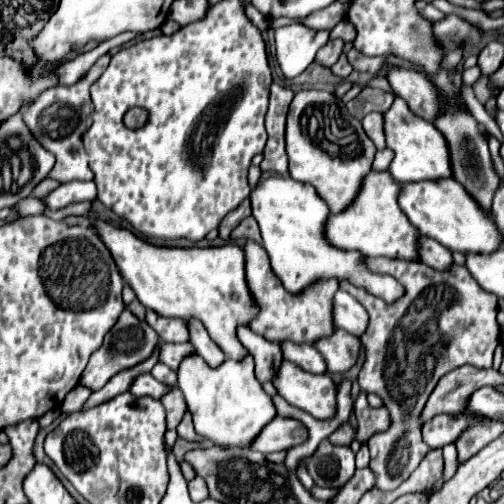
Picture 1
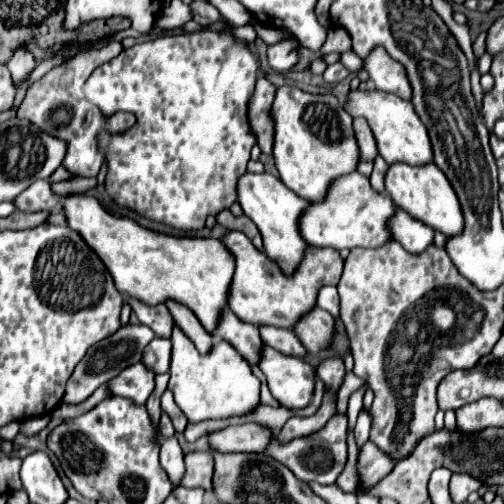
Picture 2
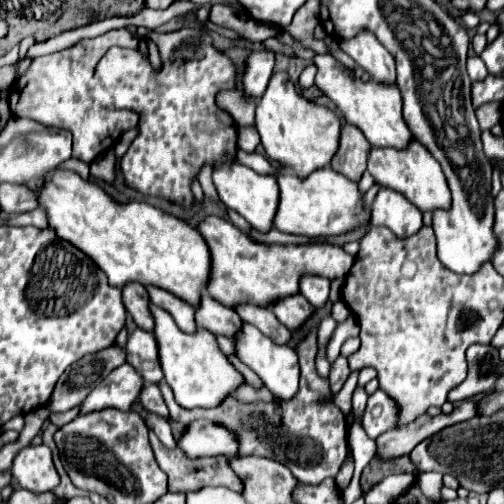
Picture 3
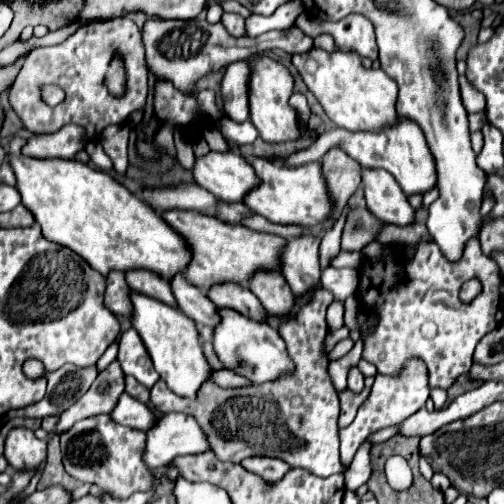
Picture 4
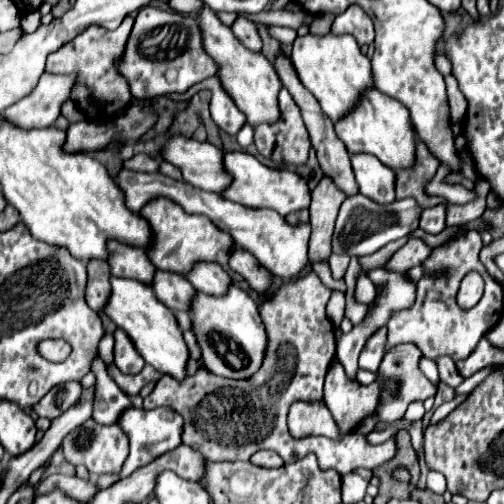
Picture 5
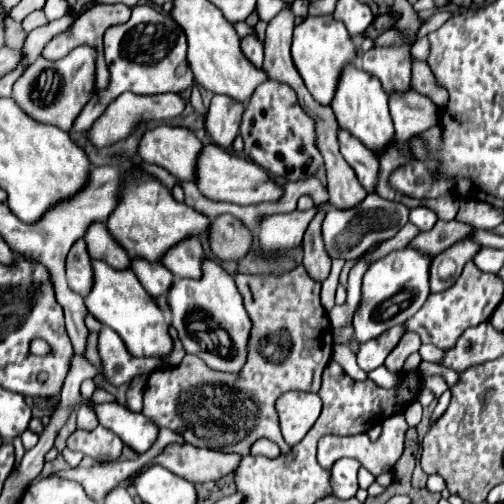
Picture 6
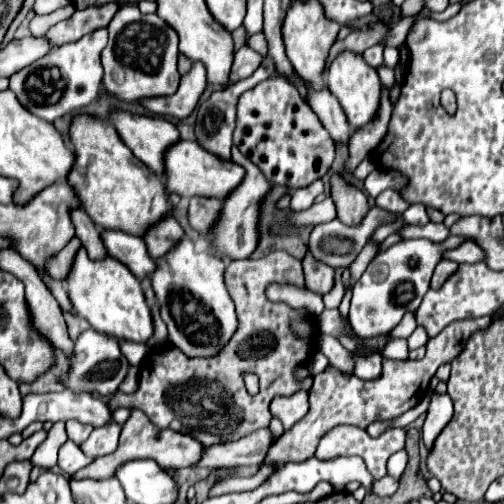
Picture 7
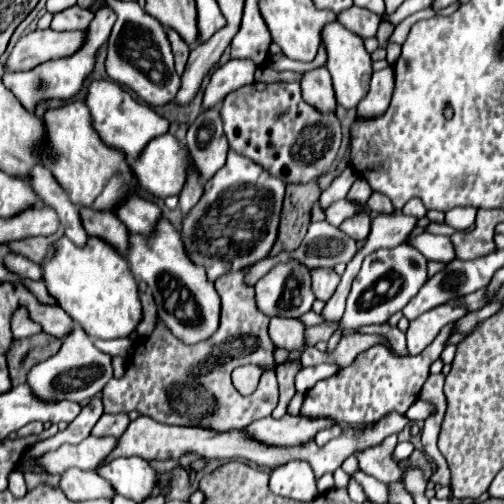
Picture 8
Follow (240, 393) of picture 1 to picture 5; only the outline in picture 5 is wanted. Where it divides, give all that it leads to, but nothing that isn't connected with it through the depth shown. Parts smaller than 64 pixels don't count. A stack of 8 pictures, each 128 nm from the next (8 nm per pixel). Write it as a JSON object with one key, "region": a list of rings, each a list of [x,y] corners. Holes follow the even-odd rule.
{"region":[[[112,276],[112,296],[104,308],[104,312],[122,328],[134,342],[140,356],[150,364],[156,372],[168,374],[174,380],[182,382],[186,380],[186,366],[190,360],[190,350],[184,342],[182,330],[178,326],[178,320],[170,308],[166,308],[160,300],[156,300],[156,294],[150,286],[140,284],[138,280],[124,280]]]}

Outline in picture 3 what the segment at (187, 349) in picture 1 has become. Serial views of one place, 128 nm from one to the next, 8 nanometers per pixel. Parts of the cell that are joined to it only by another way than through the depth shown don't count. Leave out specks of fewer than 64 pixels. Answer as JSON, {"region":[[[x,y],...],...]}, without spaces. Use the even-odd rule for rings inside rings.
{"region":[[[140,328],[134,330],[128,336],[126,350],[128,350],[128,364],[132,364],[144,376],[146,384],[156,384],[164,378],[158,356],[158,342],[154,334],[144,332]]]}

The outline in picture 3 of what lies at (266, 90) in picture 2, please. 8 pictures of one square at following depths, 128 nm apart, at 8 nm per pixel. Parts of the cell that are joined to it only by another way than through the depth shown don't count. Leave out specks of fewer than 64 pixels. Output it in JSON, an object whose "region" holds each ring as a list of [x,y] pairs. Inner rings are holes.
{"region":[[[242,88],[236,92],[222,92],[220,98],[220,106],[230,112],[230,116],[236,120],[238,126],[254,126],[254,112],[256,112],[256,104],[260,98],[248,96]]]}

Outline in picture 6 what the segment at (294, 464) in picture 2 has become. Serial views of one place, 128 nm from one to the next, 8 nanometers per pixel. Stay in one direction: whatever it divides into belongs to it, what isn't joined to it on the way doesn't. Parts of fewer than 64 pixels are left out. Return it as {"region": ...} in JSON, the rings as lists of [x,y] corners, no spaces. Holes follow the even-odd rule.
{"region":[[[296,266],[284,276],[252,276],[252,274],[236,274],[236,284],[240,294],[244,296],[244,304],[248,314],[252,316],[252,340],[248,344],[248,364],[244,364],[244,372],[238,376],[220,374],[208,368],[198,356],[186,354],[180,368],[176,370],[154,370],[148,376],[144,388],[144,408],[150,420],[160,424],[160,428],[170,428],[178,432],[188,444],[228,454],[240,454],[246,458],[256,440],[268,438],[278,444],[280,452],[286,454],[286,440],[280,432],[276,400],[290,390],[320,390],[322,372],[332,358],[332,326],[326,316],[326,310],[320,304],[320,288],[322,284],[310,278],[304,266]],[[394,414],[390,418],[386,418],[382,422],[382,436],[372,442],[368,438],[368,434],[356,434],[356,436],[324,436],[318,444],[318,464],[322,468],[332,468],[336,460],[340,458],[354,458],[358,460],[366,470],[370,470],[374,476],[382,474],[382,472],[388,472],[396,460],[402,456],[402,450],[404,450],[404,434],[408,430],[408,424],[404,420],[404,416],[400,414]]]}

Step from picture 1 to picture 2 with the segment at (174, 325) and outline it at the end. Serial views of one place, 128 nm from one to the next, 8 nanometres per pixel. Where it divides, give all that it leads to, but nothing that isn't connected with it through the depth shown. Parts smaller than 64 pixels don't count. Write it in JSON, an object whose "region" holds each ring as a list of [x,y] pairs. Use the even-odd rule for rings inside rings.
{"region":[[[130,298],[128,302],[130,302],[132,310],[136,312],[140,324],[146,324],[148,328],[152,328],[154,334],[160,338],[172,336],[172,328],[176,322],[164,304],[158,304],[158,308],[148,308],[146,304],[140,304],[140,300]]]}

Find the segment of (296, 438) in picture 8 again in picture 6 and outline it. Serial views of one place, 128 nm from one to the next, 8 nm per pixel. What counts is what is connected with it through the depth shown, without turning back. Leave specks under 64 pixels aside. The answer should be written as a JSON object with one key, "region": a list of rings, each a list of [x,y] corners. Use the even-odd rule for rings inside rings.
{"region":[[[168,444],[162,454],[146,464],[146,468],[152,468],[154,464],[164,466],[176,476],[198,484],[232,474],[236,470],[236,464],[240,464],[240,456],[208,452],[206,448],[196,448],[192,444]]]}

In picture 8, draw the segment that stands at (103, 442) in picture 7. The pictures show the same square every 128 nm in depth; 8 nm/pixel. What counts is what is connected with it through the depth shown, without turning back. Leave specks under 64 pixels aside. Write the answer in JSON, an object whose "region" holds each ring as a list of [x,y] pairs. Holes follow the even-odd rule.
{"region":[[[102,414],[102,418],[96,422],[96,426],[92,428],[92,436],[114,436],[114,438],[120,438],[128,426],[128,416],[126,414],[118,414],[118,416],[112,416],[112,414]]]}

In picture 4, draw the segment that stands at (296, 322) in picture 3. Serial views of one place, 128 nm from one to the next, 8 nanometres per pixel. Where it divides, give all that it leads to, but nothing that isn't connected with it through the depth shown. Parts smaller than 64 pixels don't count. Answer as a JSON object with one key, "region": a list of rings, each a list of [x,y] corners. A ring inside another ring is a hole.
{"region":[[[258,272],[252,278],[250,290],[258,296],[258,300],[264,304],[264,308],[270,314],[280,318],[286,318],[296,304],[296,296],[288,288],[288,282],[284,280],[284,276],[276,272],[268,272],[268,274]]]}

